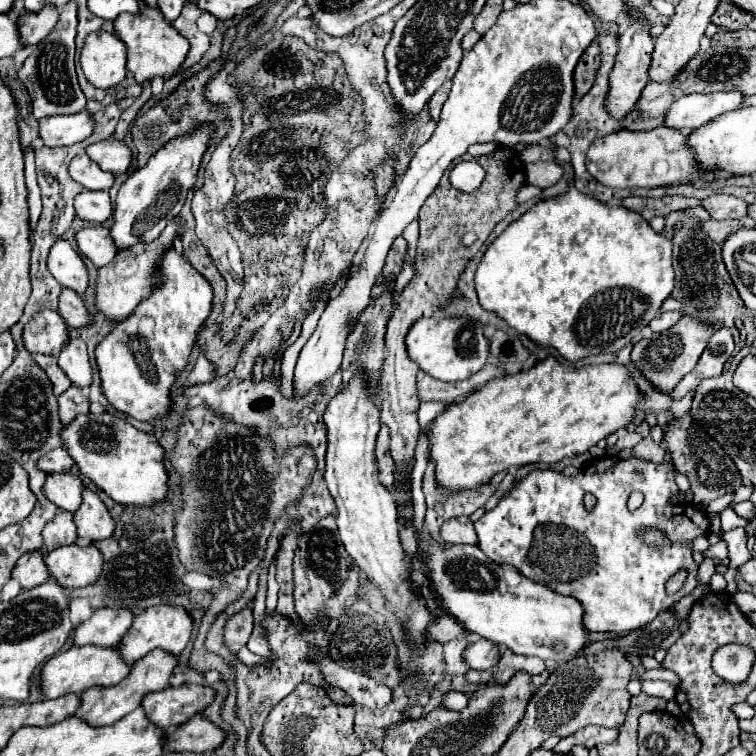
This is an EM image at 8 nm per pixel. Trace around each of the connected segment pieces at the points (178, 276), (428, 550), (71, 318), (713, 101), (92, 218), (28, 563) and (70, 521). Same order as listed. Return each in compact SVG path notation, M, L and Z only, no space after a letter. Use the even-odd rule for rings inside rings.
M176 250L166 252L158 280L160 286L152 296L140 302L136 312L118 322L100 346L96 346L104 396L118 412L138 422L156 422L172 412L170 392L176 382L176 372L188 366L194 340L212 312L214 298L208 280L184 256L178 256Z
M422 402L418 412L420 438L416 444L416 464L412 470L412 500L416 510L414 530L422 544L422 552L428 558L432 584L448 606L448 614L454 614L468 632L480 634L486 640L492 640L498 646L510 648L514 654L536 656L542 660L566 662L586 648L588 630L584 628L584 606L564 594L556 594L550 588L536 584L524 578L514 566L496 564L484 556L478 546L454 546L446 544L444 548L434 542L434 538L424 528L426 512L425 496L422 491L422 476L428 462L428 426L444 410L440 402Z
M64 288L62 294L60 294L58 314L66 320L68 328L86 328L92 322L84 300L76 292L72 292L68 288Z
M730 90L730 92L712 92L712 94L688 94L678 98L666 118L664 124L678 130L696 130L708 120L716 120L724 112L732 112L742 106L744 94Z
M84 190L76 196L74 208L76 208L76 214L88 222L102 224L112 216L112 204L110 204L108 192Z
M36 550L36 552L26 552L24 556L20 556L12 576L20 580L22 588L34 588L34 586L46 582L50 576L48 576L48 568L44 564L44 552Z
M60 510L54 520L50 520L42 532L44 536L44 548L54 550L64 544L74 544L76 542L76 524L74 516L70 512Z

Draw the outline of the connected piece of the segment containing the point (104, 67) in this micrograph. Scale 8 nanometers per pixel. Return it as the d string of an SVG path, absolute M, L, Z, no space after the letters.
M94 32L80 54L82 72L96 88L112 88L126 78L126 46L116 34Z

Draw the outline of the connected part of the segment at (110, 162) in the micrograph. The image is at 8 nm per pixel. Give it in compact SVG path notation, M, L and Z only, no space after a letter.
M108 138L108 140L102 140L102 142L88 146L86 154L102 170L114 172L114 174L128 172L130 164L132 164L132 150L124 142L118 142L116 138Z

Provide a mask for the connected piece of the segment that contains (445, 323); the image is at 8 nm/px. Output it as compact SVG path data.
M470 316L422 318L414 322L414 326L410 328L406 336L406 348L410 358L426 374L444 382L470 378L488 362L488 356L490 356L490 342L484 334L484 324L480 320L472 320Z

